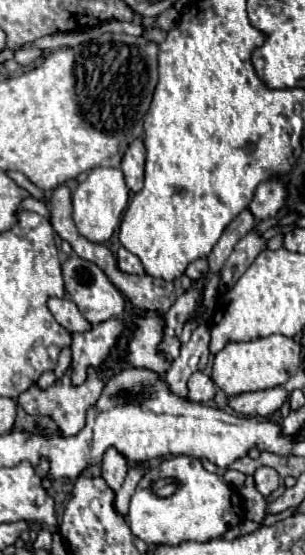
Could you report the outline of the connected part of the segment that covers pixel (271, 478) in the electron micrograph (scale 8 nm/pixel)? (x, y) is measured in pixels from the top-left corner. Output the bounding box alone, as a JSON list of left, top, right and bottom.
[253,467,281,497]

